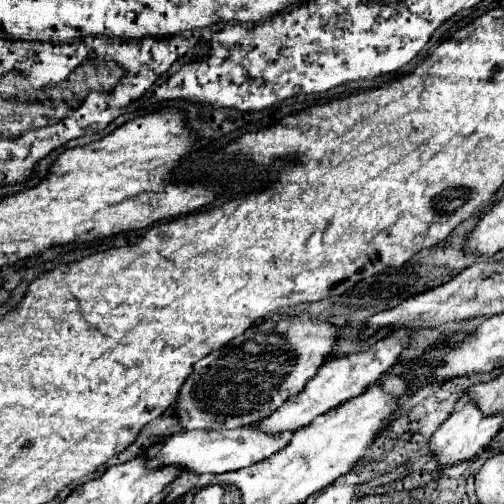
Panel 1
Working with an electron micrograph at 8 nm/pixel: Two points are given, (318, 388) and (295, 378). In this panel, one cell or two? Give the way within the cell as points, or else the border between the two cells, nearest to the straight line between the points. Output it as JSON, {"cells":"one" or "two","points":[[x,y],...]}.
{"cells":"two","points":[[260,420],[266,419],[266,416],[277,411],[290,398],[302,392],[306,384],[311,379],[314,379],[320,366],[330,356]]}

